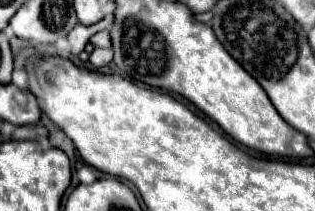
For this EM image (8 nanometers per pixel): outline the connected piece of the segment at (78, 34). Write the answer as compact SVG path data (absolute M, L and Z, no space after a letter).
M105 16L99 24L93 24L93 26L77 24L75 30L71 30L71 34L67 36L67 38L69 38L69 44L71 44L71 52L77 56L77 54L85 48L85 44L89 42L89 38L91 38L93 34L97 34L99 30L105 30L109 24L111 24L111 16Z

